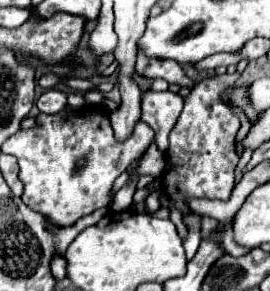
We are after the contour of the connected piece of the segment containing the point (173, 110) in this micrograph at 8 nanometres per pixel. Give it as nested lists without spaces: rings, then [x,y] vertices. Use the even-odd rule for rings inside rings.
[[[144,91],[142,117],[152,129],[156,129],[156,145],[160,151],[168,149],[168,133],[174,127],[182,111],[182,97],[172,91]]]

